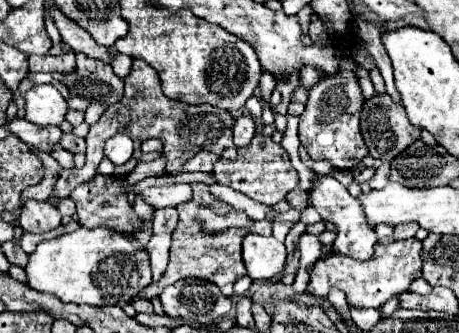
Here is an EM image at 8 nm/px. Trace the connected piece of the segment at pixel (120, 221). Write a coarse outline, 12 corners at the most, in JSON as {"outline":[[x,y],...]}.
{"outline":[[101,173],[73,189],[79,223],[133,235],[143,221],[123,177]]}

